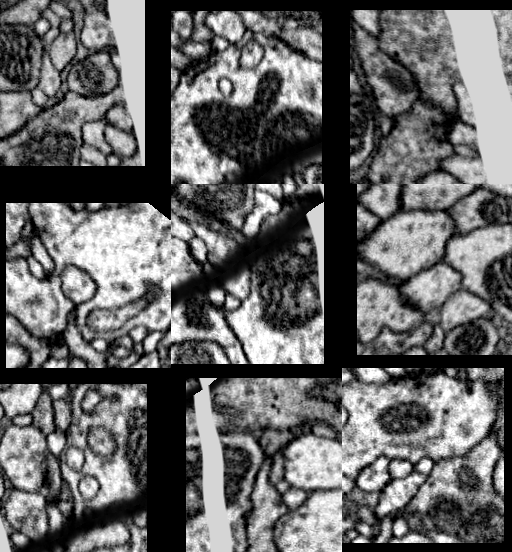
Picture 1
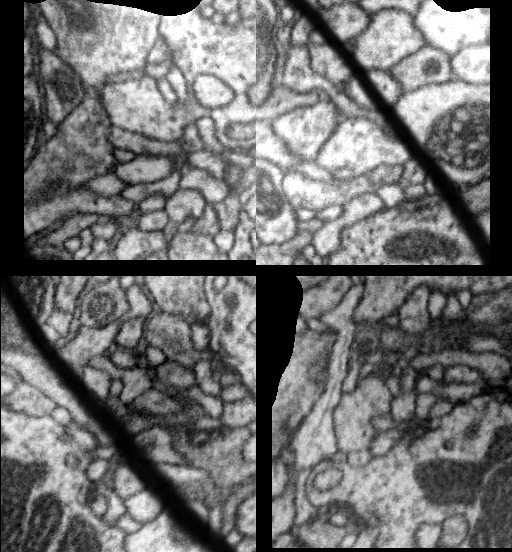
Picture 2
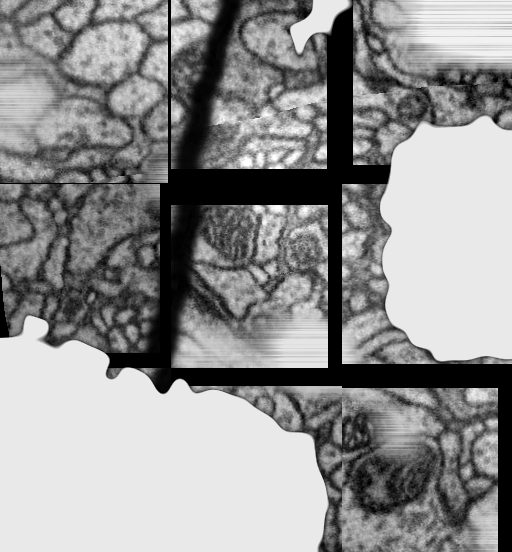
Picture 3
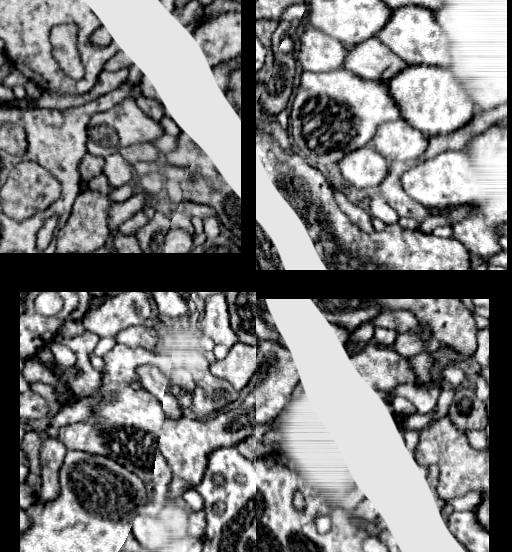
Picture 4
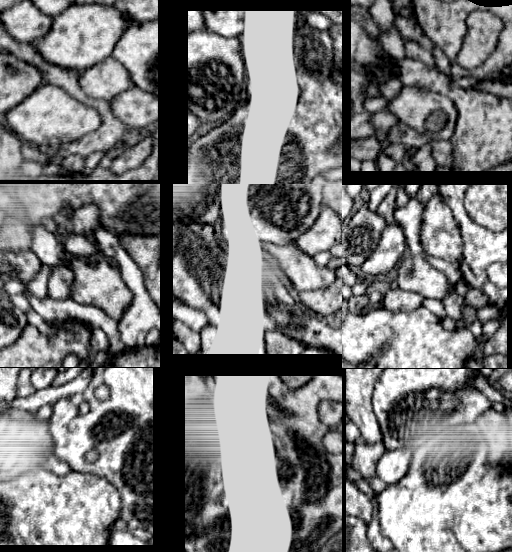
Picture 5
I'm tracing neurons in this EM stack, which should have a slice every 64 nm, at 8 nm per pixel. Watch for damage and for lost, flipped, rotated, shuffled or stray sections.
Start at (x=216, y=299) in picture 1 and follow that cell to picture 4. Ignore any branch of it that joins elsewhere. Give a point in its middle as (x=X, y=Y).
(x=196, y=522)

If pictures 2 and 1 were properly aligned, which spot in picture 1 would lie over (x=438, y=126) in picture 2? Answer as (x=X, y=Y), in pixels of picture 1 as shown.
(x=501, y=266)

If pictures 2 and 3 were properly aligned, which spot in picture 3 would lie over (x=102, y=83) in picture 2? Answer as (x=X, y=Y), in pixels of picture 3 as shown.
(x=245, y=13)

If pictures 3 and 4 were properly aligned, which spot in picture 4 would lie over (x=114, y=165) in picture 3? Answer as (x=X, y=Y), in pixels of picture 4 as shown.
(x=421, y=216)

